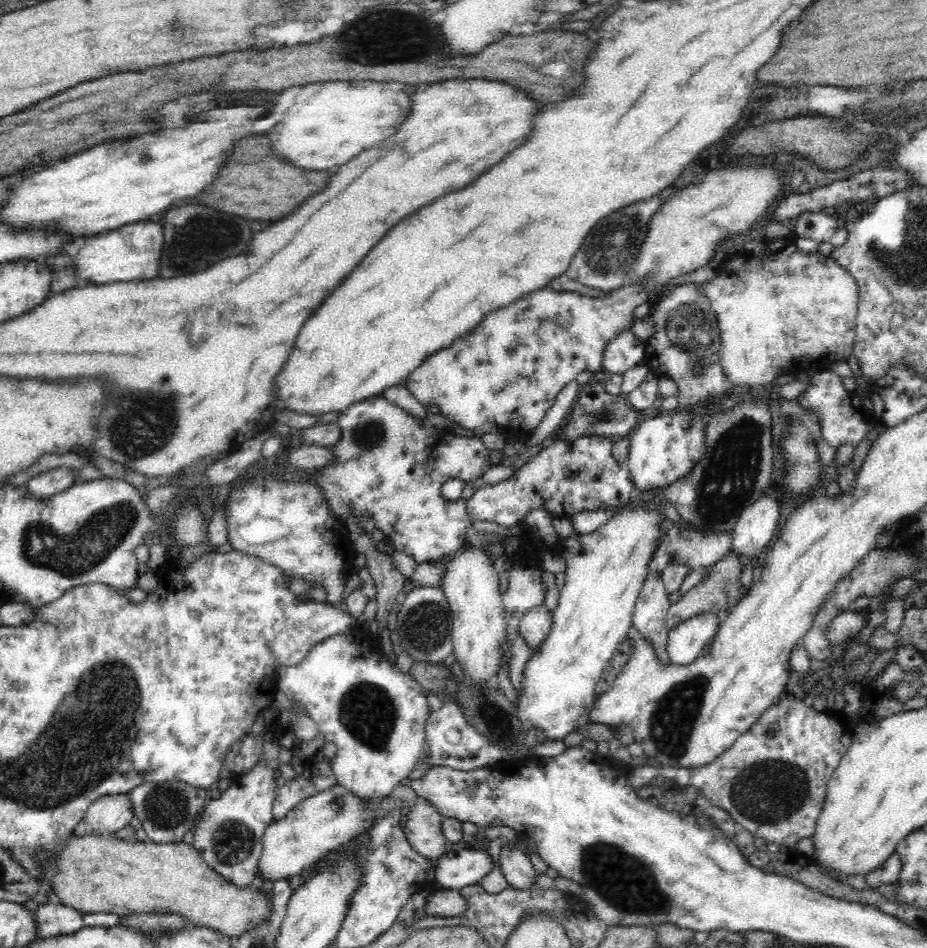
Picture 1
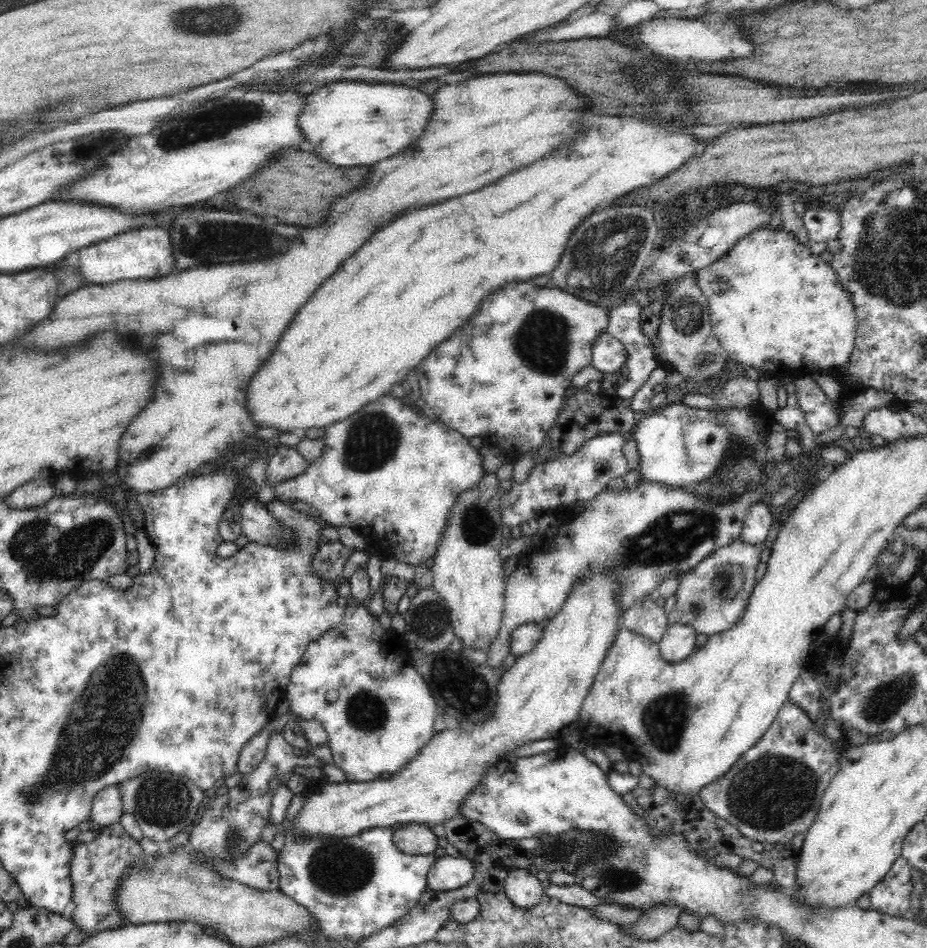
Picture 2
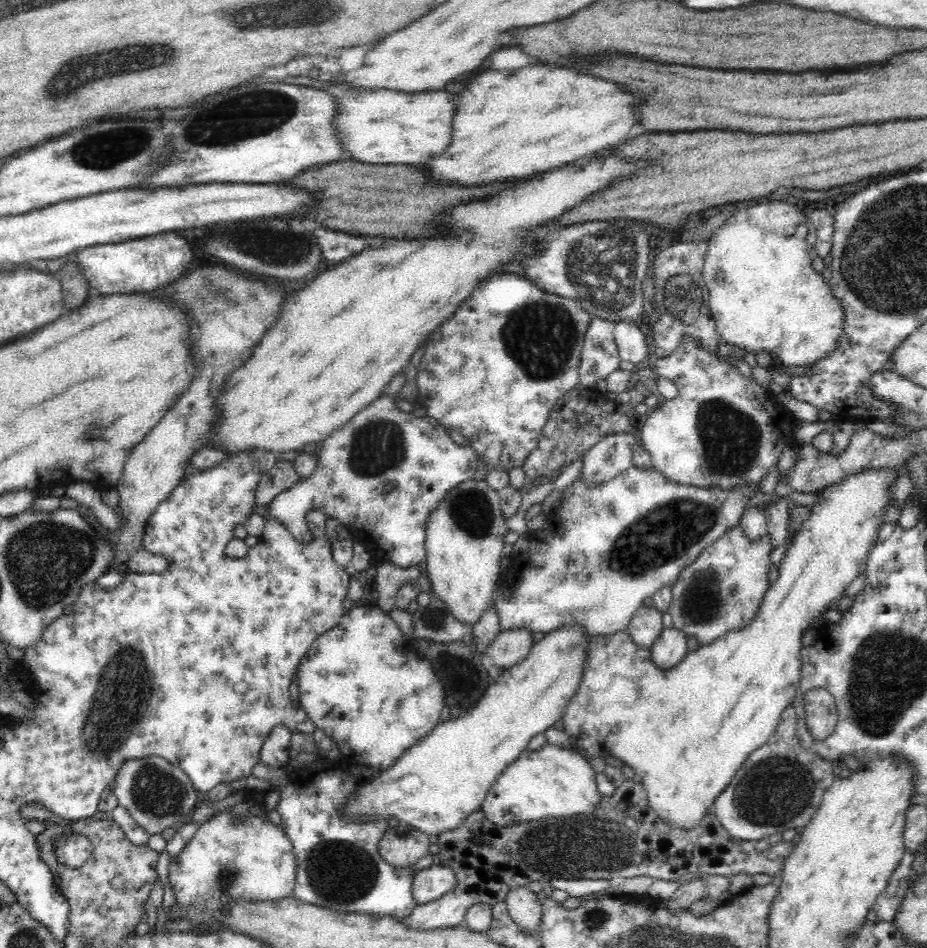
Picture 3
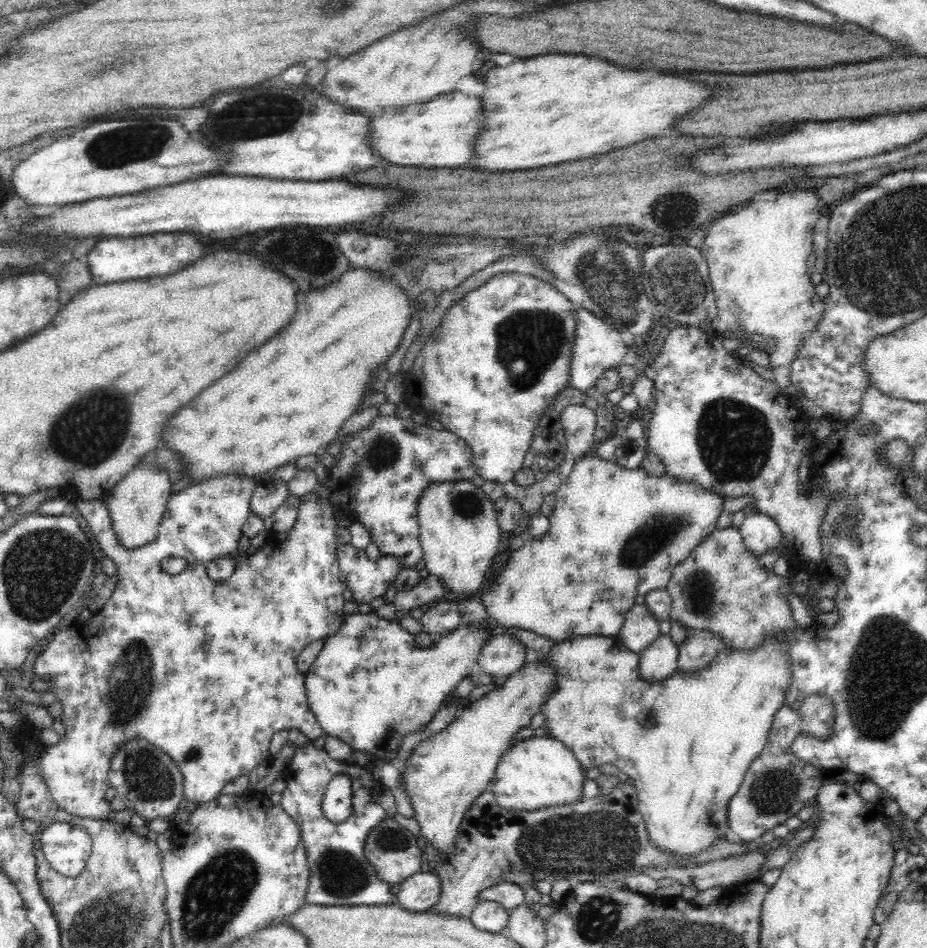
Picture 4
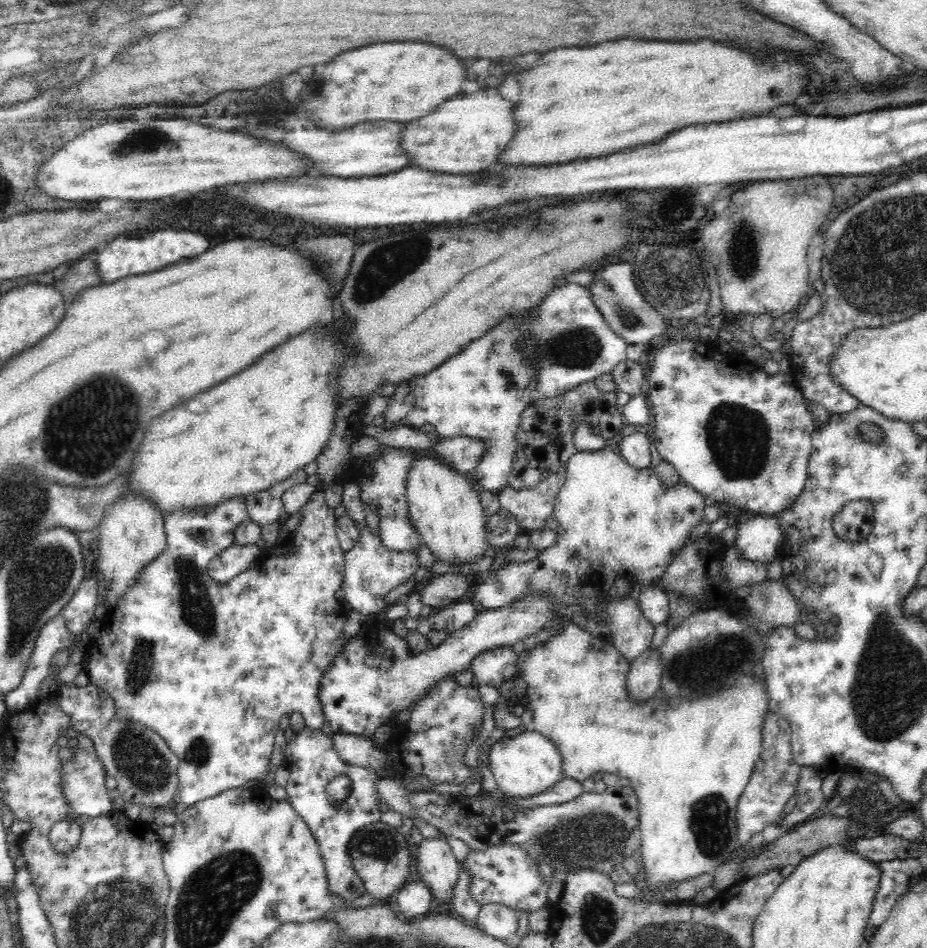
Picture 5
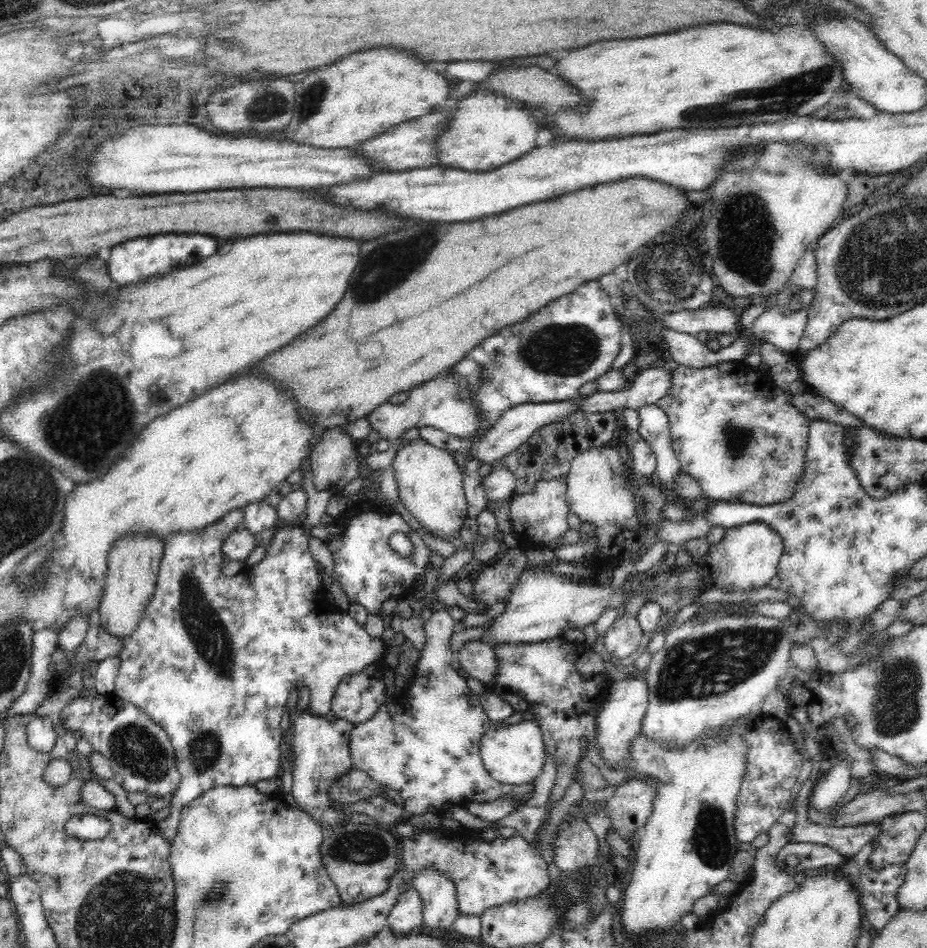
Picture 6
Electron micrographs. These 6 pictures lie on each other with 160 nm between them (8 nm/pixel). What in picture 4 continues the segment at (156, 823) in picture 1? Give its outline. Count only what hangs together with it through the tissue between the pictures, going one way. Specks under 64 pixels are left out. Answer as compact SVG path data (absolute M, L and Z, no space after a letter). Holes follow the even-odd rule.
M134 736L124 747L114 750L107 778L109 785L116 790L117 796L125 802L125 808L134 809L136 819L171 819L184 803L183 778L178 765L169 754L139 736Z

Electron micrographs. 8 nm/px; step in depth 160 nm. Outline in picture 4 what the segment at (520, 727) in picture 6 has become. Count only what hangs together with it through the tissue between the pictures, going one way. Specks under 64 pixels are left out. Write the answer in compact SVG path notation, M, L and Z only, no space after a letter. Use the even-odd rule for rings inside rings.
M531 735L515 742L498 758L492 781L492 793L506 810L538 810L542 806L570 804L580 800L584 770L574 753L559 740L548 736Z

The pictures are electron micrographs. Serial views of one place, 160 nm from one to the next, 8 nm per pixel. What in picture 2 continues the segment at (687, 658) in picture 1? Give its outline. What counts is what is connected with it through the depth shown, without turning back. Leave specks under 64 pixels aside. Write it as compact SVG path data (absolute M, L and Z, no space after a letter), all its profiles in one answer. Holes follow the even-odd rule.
M674 623L669 625L662 639L657 643L662 659L666 662L680 662L697 649L697 632L688 625Z

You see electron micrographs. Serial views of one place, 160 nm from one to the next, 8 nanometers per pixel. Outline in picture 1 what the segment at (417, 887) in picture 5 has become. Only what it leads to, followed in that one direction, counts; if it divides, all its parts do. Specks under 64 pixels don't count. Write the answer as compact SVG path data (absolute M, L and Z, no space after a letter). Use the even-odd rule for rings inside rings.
M447 850L446 854L434 860L434 879L440 888L461 890L465 886L481 882L493 868L488 853L476 850Z

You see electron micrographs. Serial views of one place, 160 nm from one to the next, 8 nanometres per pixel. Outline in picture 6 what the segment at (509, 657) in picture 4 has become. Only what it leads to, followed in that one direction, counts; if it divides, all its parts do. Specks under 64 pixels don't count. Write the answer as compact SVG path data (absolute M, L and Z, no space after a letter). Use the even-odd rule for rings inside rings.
M486 640L466 642L458 650L461 672L466 670L470 677L482 680L485 684L492 682L492 676L496 673L494 657L494 650Z

